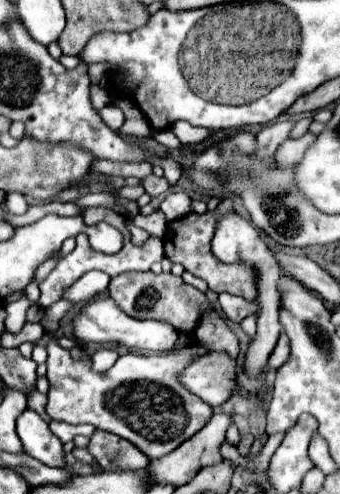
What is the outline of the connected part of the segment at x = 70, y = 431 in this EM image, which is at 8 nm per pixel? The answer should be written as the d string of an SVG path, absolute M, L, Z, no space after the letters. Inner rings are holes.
M50 422L50 430L62 440L62 442L70 442L74 436L82 434L82 436L92 436L94 428L92 426L74 426L68 422Z

